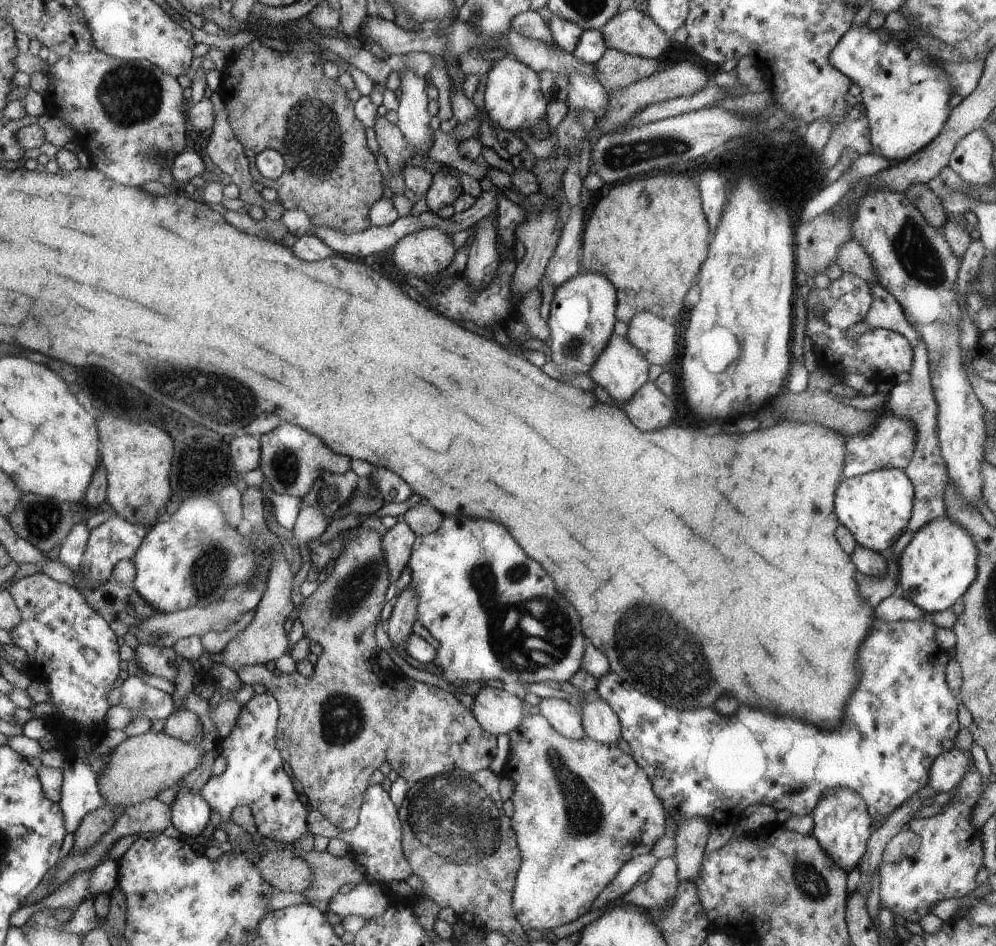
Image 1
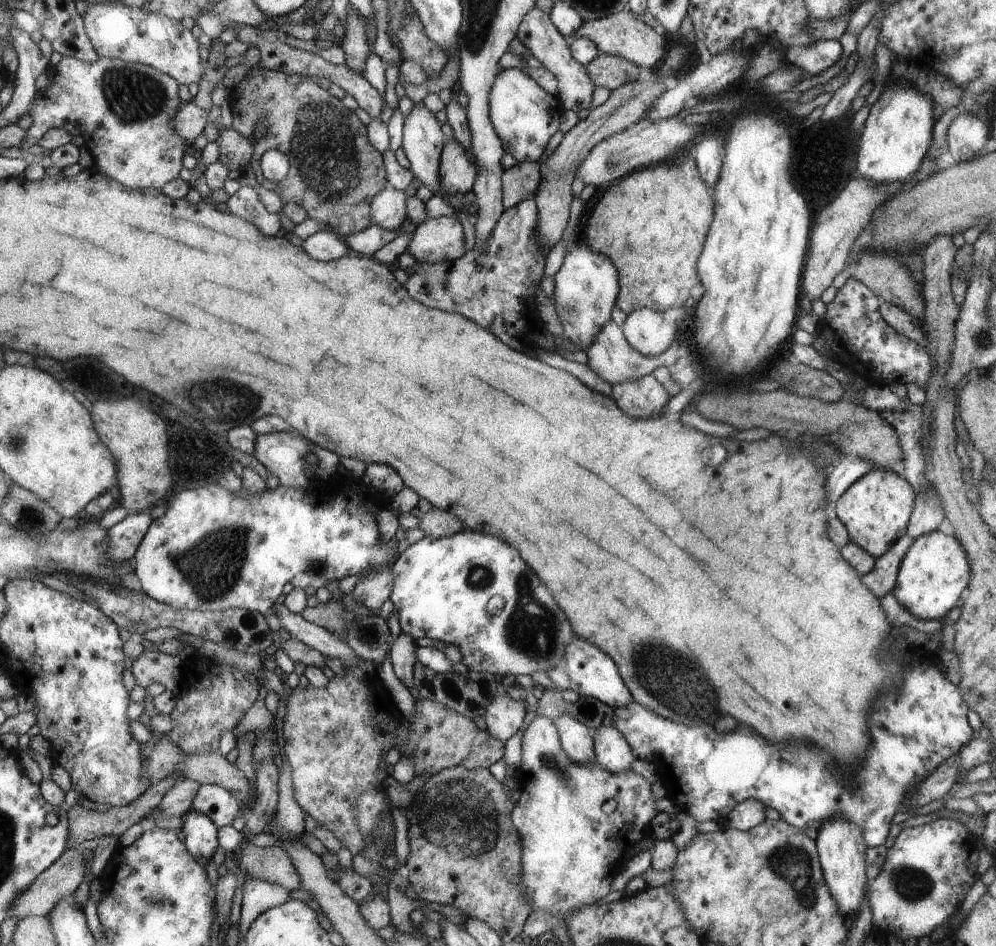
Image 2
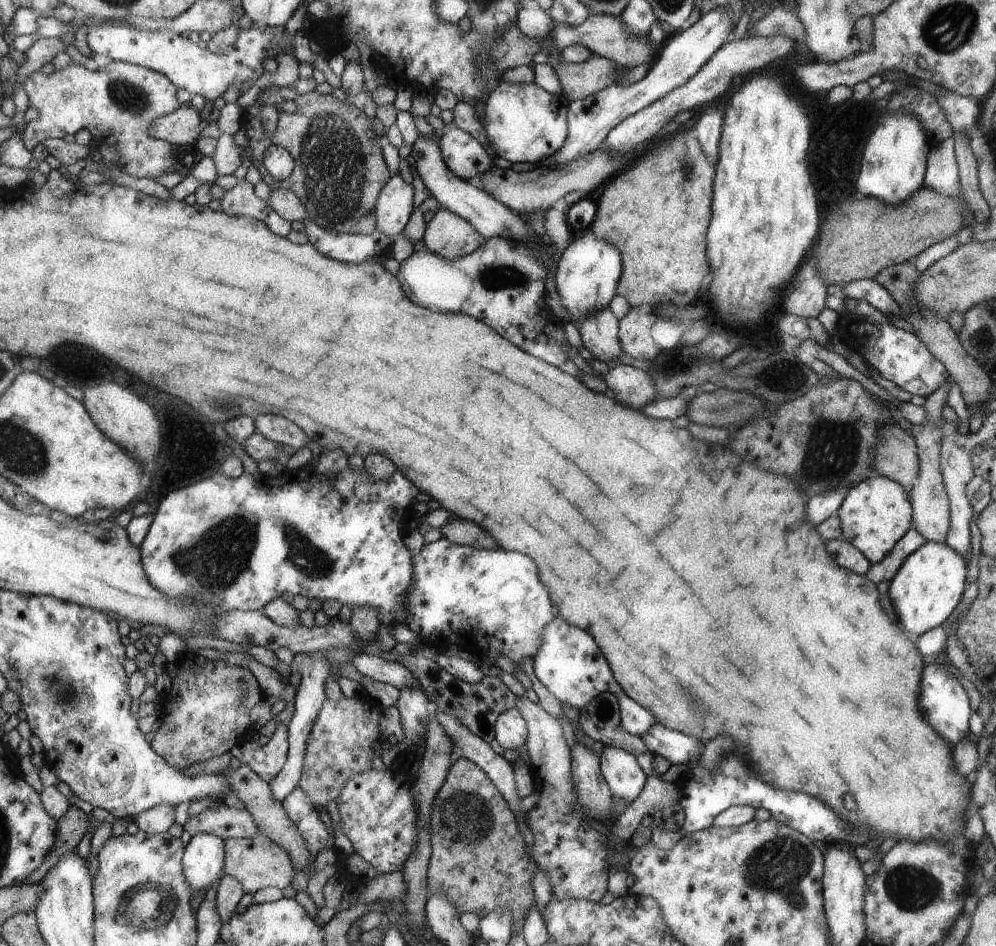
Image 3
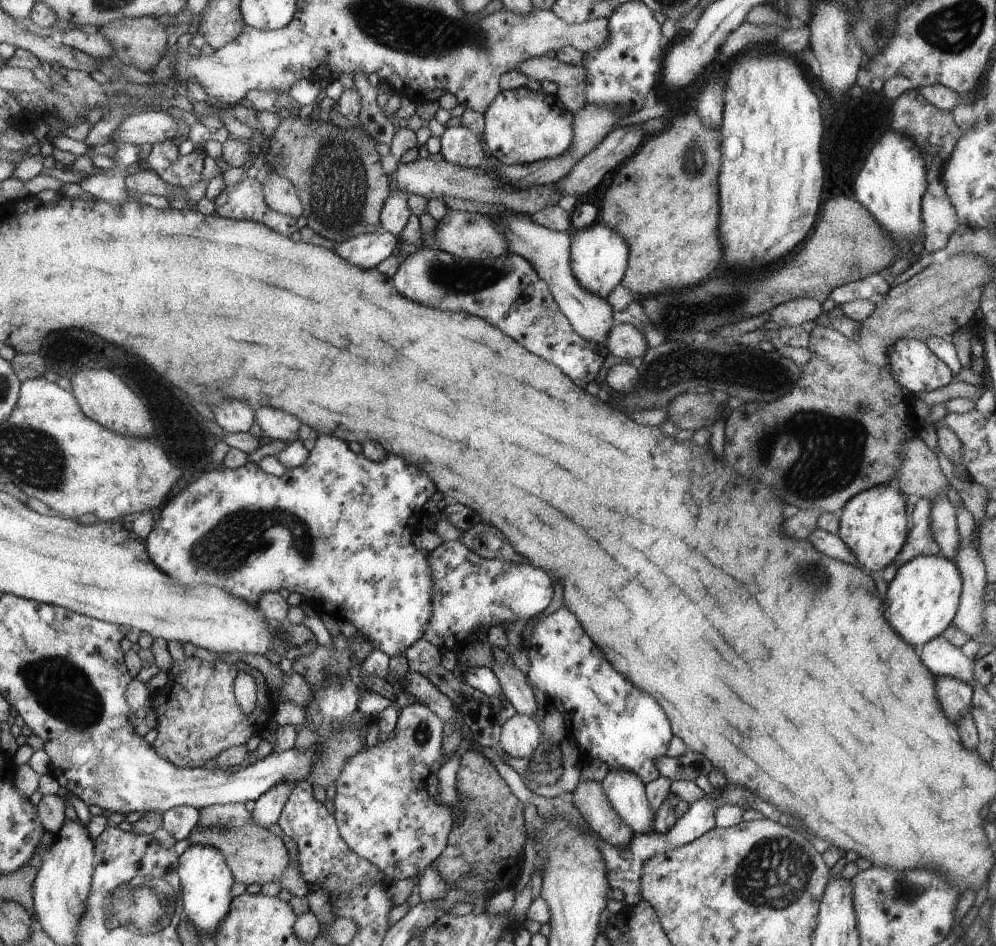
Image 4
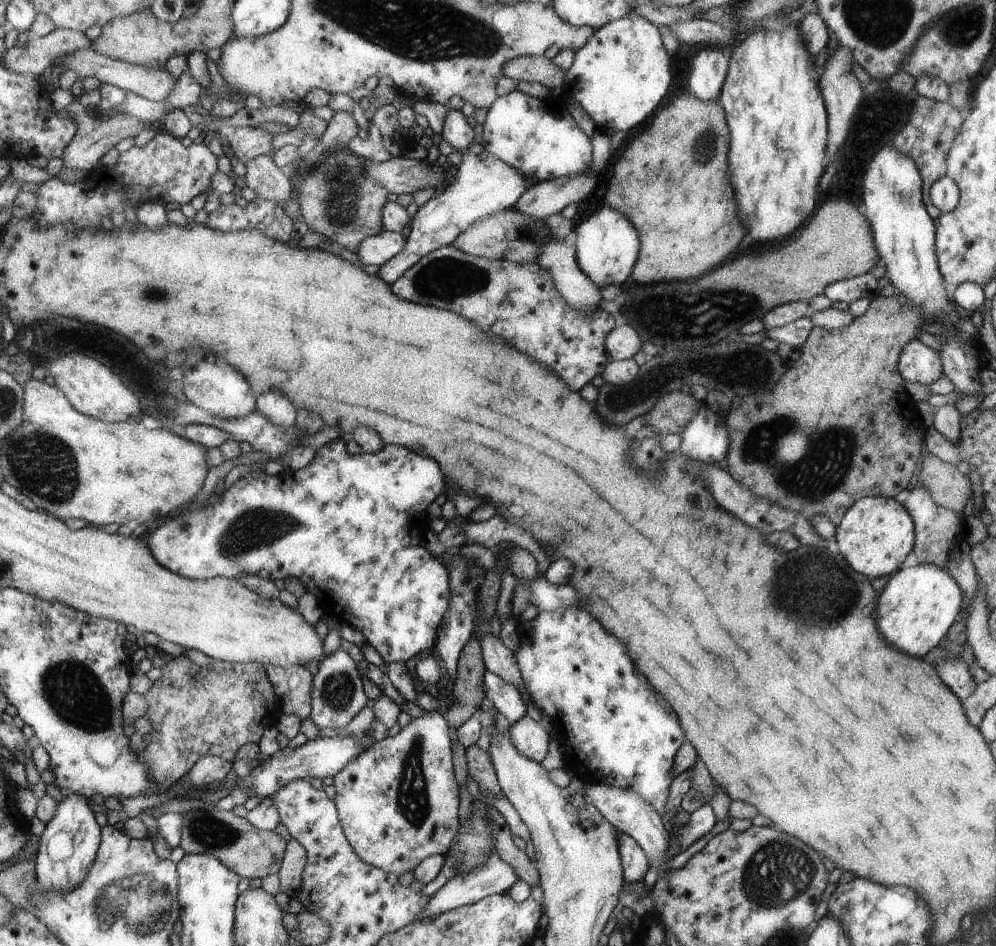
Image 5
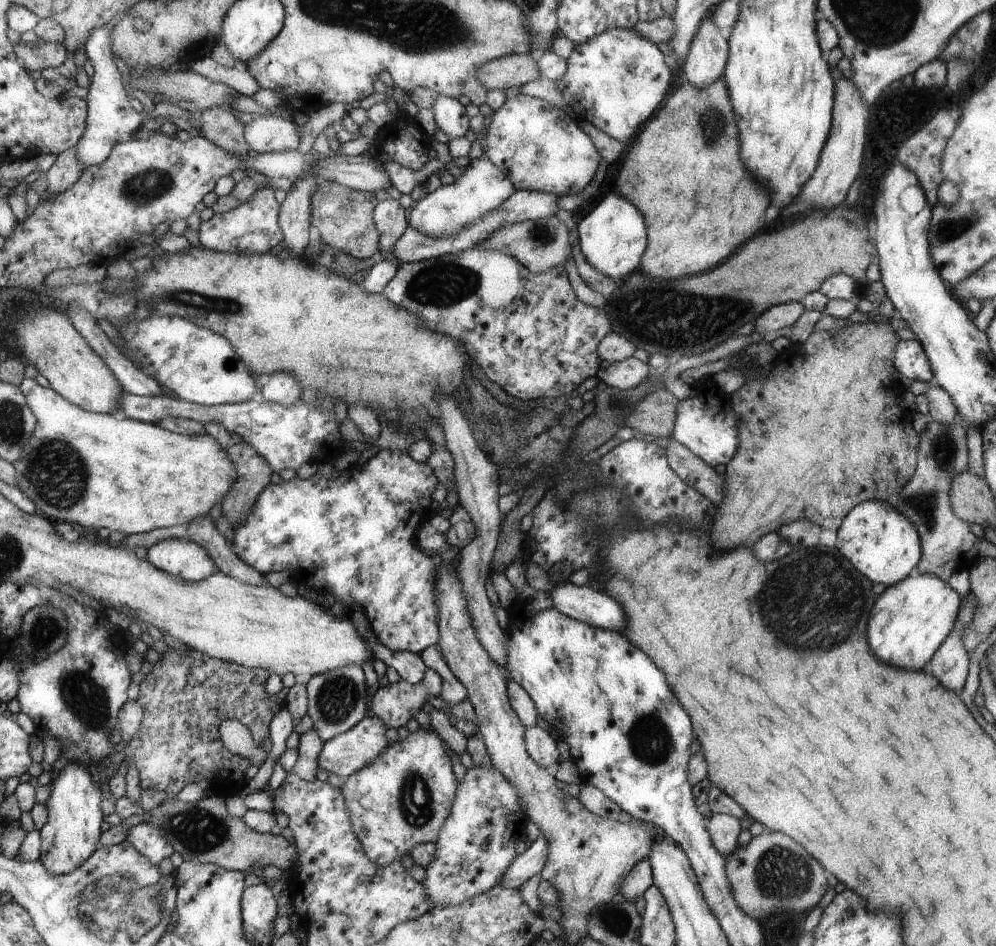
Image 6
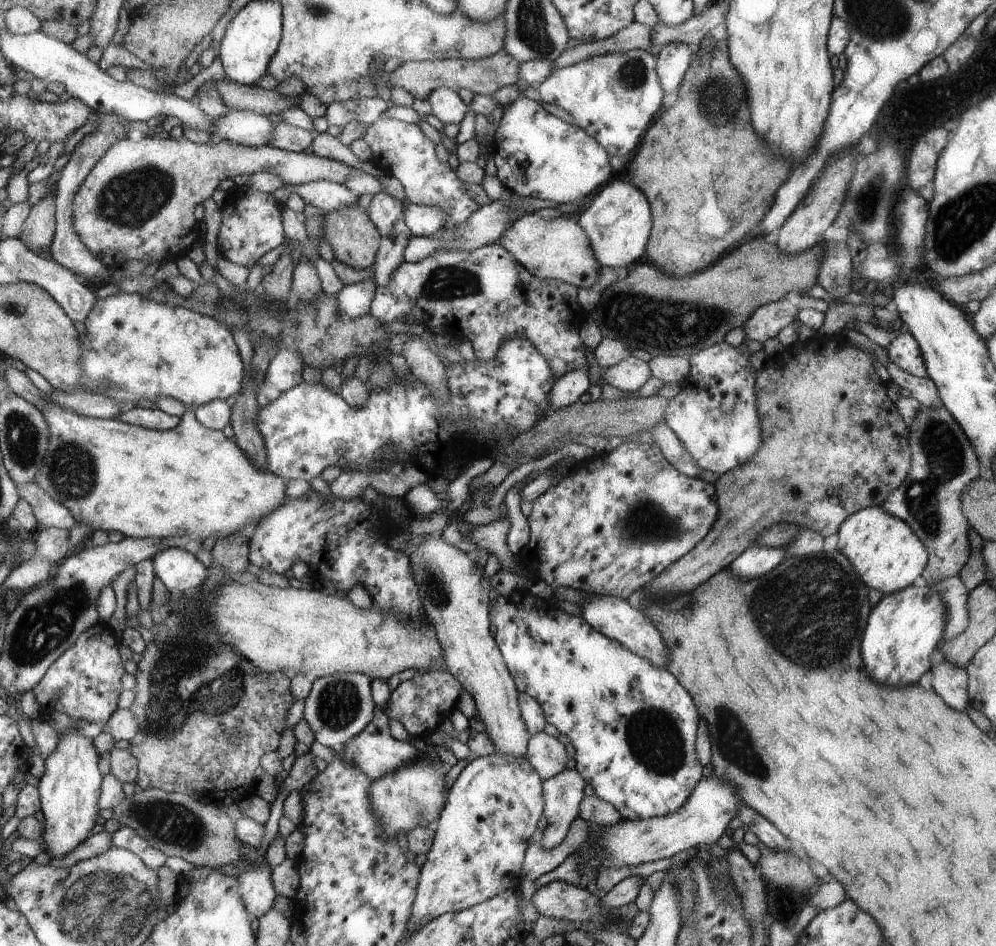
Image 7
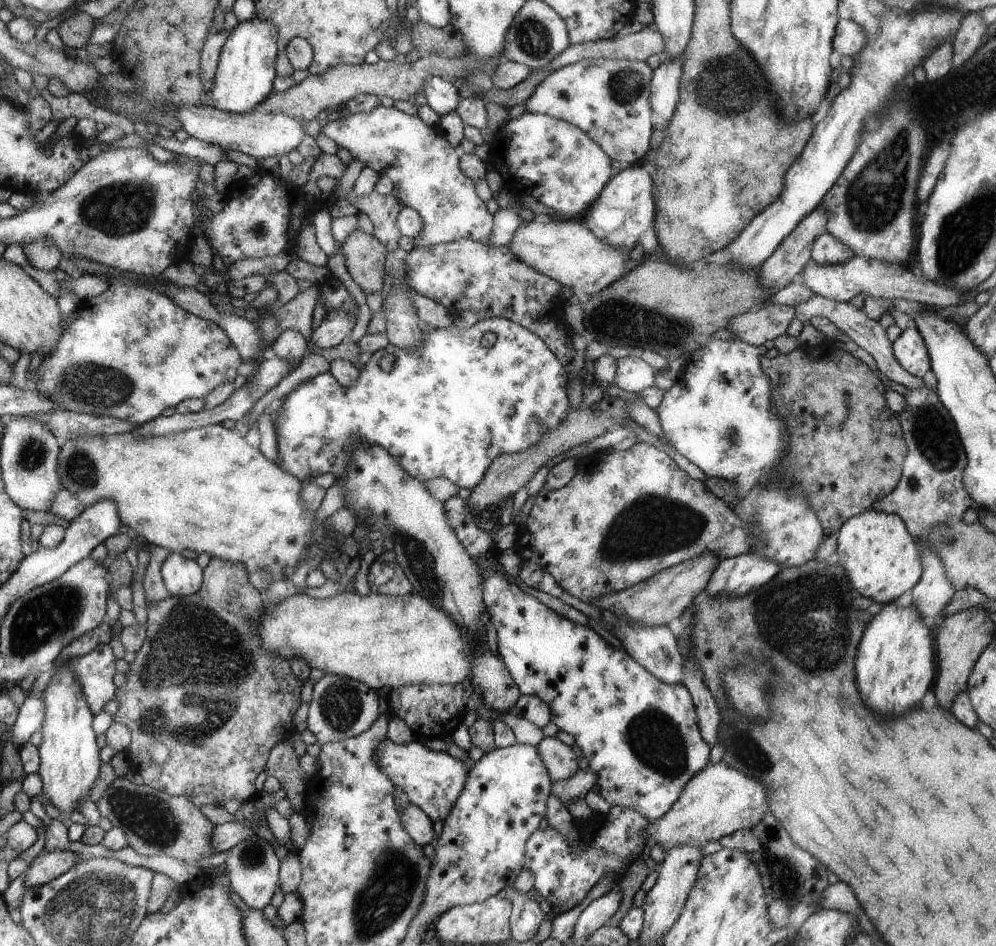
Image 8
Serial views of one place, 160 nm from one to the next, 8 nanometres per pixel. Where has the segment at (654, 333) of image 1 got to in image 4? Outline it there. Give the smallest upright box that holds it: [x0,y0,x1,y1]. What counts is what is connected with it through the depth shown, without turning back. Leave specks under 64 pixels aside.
[604,323,650,360]

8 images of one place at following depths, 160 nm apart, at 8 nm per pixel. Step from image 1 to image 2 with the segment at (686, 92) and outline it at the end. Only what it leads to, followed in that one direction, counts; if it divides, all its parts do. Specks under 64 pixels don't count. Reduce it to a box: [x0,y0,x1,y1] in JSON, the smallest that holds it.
[532,79,666,250]

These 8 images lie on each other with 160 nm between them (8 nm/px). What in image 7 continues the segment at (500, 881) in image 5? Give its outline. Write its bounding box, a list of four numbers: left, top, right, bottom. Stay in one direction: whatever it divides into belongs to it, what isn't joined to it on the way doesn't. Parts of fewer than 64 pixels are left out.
[537,768,585,850]

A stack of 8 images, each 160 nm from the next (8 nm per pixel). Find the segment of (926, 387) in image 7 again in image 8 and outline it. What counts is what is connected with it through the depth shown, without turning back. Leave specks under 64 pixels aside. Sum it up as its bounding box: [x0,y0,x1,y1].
[794,295,924,390]

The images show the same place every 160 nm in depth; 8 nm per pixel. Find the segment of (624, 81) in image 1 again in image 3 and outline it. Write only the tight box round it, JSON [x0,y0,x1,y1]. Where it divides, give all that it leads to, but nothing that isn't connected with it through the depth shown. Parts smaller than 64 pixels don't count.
[554,55,617,102]

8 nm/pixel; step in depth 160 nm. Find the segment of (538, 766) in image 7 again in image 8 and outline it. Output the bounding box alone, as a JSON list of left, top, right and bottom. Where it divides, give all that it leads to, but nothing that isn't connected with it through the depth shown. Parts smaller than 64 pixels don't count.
[537,737,580,782]

